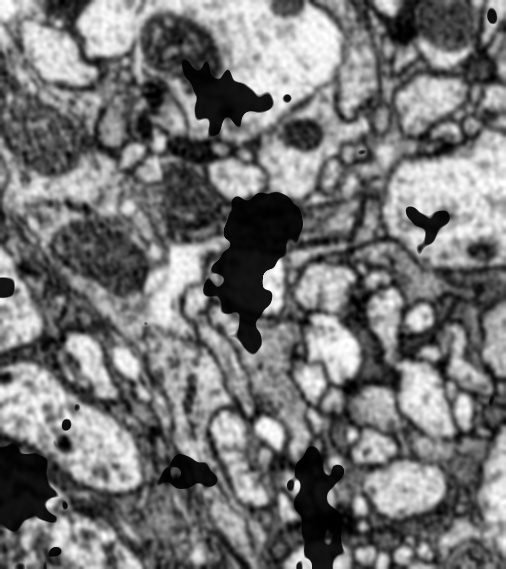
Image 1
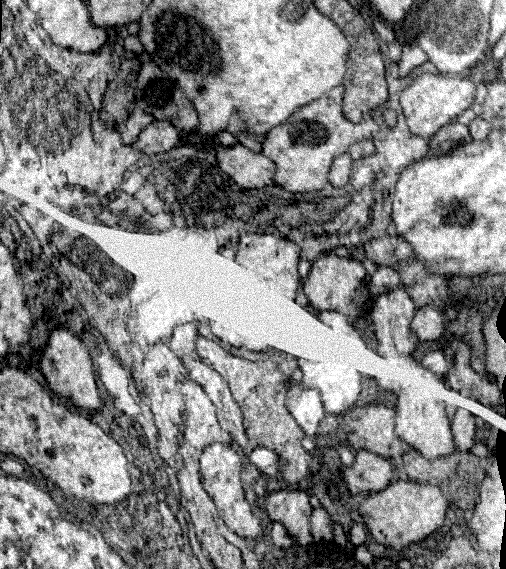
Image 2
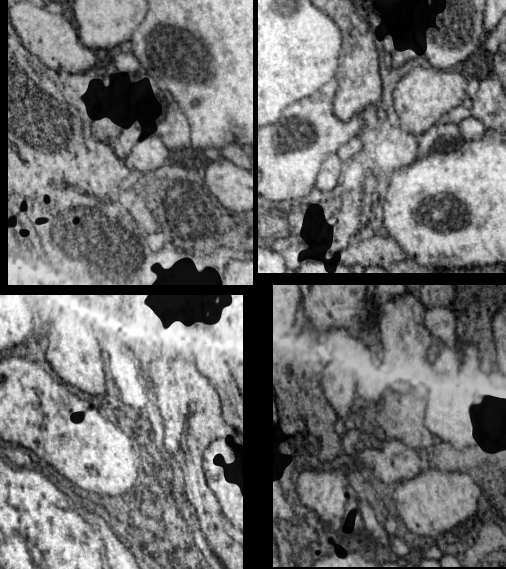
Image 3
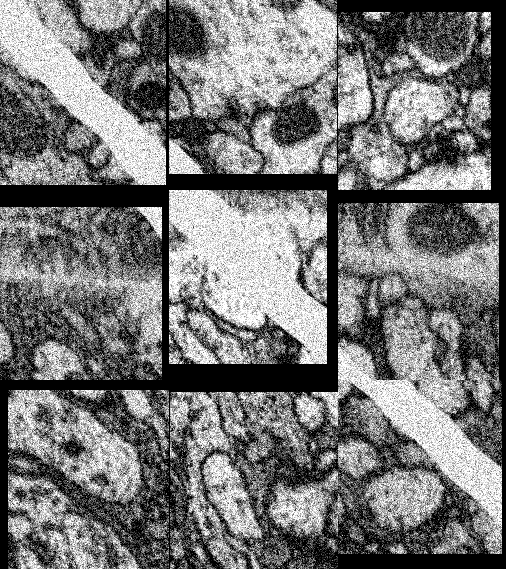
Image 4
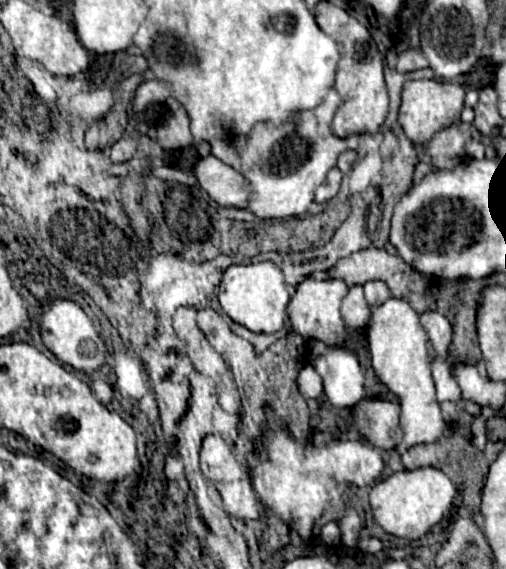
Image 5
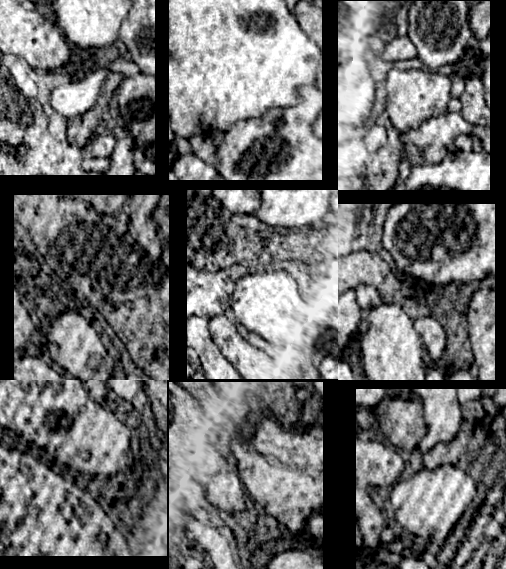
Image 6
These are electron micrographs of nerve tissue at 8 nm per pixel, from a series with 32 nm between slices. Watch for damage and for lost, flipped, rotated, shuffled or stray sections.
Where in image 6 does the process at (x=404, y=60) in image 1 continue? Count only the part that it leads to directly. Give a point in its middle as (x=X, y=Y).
(x=401, y=49)

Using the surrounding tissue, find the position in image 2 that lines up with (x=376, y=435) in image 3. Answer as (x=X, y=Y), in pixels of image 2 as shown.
(x=345, y=447)

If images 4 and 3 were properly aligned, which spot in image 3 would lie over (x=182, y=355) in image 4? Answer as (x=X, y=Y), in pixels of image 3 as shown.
(x=194, y=369)

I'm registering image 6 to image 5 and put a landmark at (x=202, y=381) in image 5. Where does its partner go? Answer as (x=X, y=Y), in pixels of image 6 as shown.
(x=185, y=393)

